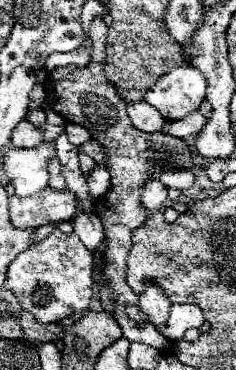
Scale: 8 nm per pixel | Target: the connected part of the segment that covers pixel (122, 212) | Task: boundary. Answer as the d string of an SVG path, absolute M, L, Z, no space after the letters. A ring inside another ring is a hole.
M96 16L88 30L88 36L94 38L90 64L84 68L76 68L76 66L54 68L44 82L44 90L48 94L48 104L54 108L54 112L58 112L64 120L76 122L76 124L84 126L86 130L90 130L94 140L102 144L102 148L106 150L108 160L110 160L112 190L94 202L94 214L104 224L104 238L106 238L104 256L108 258L104 274L106 274L106 280L108 280L112 292L116 294L116 322L120 324L124 338L128 338L130 342L150 344L160 352L168 352L174 348L174 344L170 340L166 340L152 324L146 324L140 328L136 322L132 322L124 314L124 304L138 304L138 296L132 292L132 288L126 282L126 258L130 254L132 230L136 230L150 214L146 208L140 206L142 184L148 180L148 172L146 172L148 166L192 170L194 168L192 152L182 138L174 138L164 132L150 134L150 132L136 130L132 126L122 98L118 98L116 88L108 82L104 70L100 70L104 56L106 56L106 30L108 30L108 26L104 24L102 16Z

